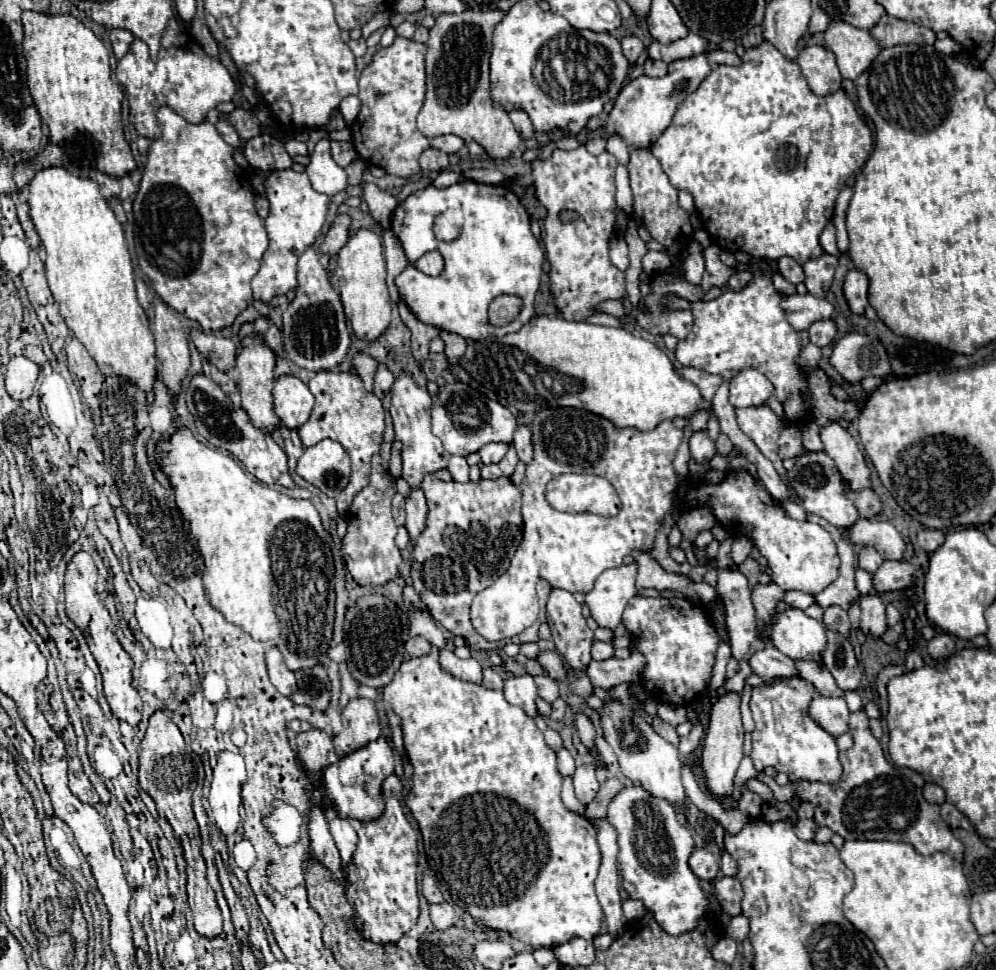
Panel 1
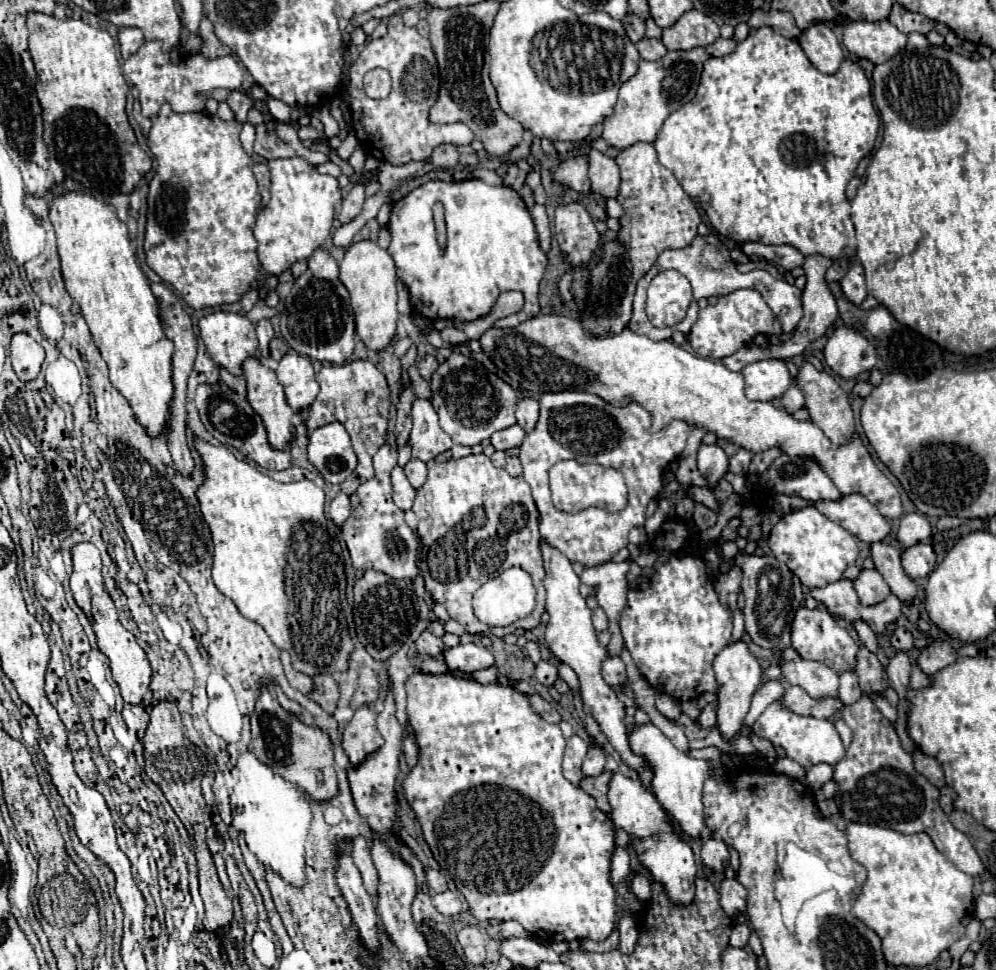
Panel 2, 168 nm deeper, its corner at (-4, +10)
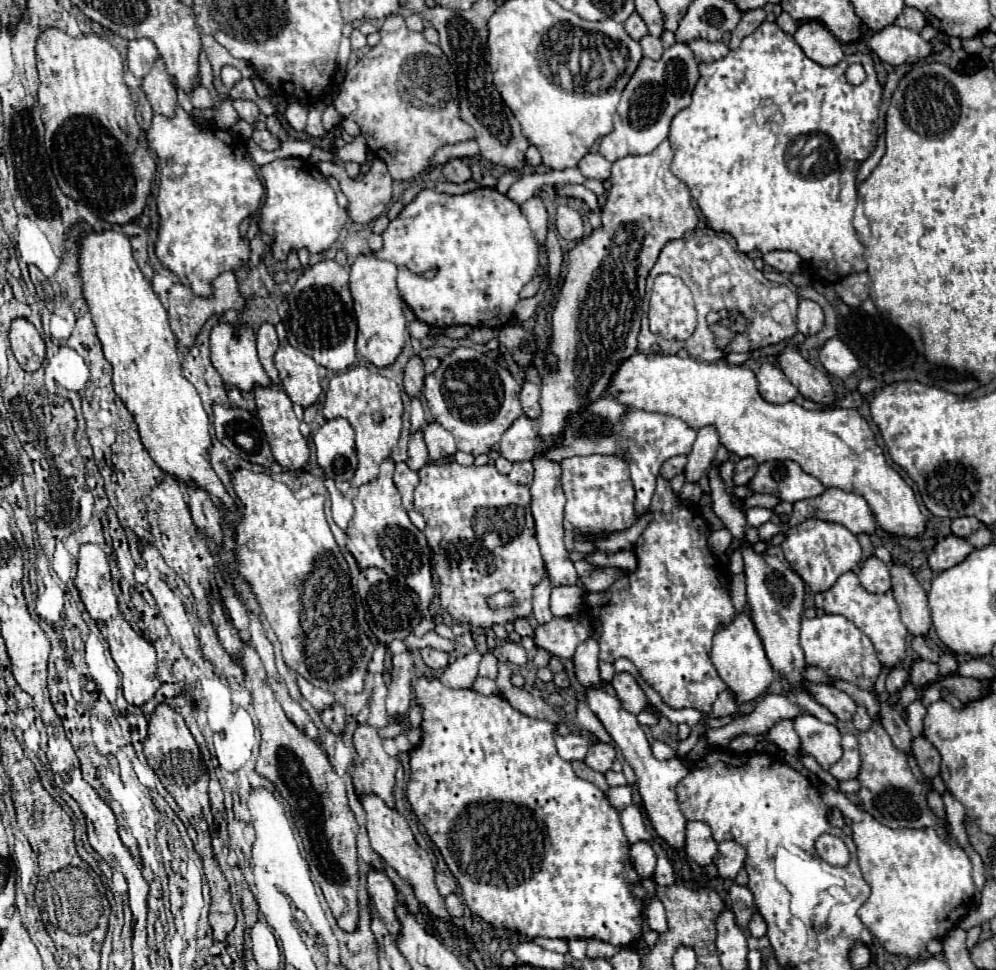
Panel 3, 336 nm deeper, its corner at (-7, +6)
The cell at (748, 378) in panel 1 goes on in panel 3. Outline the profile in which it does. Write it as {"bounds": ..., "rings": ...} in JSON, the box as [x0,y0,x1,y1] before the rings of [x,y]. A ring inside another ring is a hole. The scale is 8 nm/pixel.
{"bounds":[756,362,798,404],"rings":[[[764,362],[760,372],[756,374],[756,378],[758,378],[760,396],[766,402],[786,404],[798,396],[798,390],[790,384],[790,380],[784,376],[784,372],[776,364]]]}

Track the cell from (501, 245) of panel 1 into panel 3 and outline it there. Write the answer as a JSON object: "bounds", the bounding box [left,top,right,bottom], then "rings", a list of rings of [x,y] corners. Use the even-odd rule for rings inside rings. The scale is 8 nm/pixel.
{"bounds":[374,188,538,328],"rings":[[[476,188],[462,196],[422,190],[380,236],[384,244],[374,256],[398,266],[398,294],[416,318],[428,326],[448,328],[464,324],[472,328],[504,328],[514,318],[522,286],[528,284],[538,270],[538,242],[532,236],[528,220],[518,204],[496,188]],[[430,268],[436,268],[436,274],[428,280],[424,272]]]}

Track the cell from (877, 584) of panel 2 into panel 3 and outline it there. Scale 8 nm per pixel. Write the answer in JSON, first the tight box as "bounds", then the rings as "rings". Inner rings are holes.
{"bounds":[858,556,892,592],"rings":[[[868,556],[862,562],[858,578],[868,592],[886,592],[892,586],[890,568],[882,560],[878,560],[876,556]]]}

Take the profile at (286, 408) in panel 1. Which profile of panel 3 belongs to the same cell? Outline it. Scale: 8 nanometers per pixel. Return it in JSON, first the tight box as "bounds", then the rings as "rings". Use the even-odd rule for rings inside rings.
{"bounds":[274,344,322,408],"rings":[[[282,344],[274,354],[274,364],[280,372],[284,392],[294,404],[306,408],[318,400],[322,386],[318,378],[318,364],[310,356],[296,346]]]}

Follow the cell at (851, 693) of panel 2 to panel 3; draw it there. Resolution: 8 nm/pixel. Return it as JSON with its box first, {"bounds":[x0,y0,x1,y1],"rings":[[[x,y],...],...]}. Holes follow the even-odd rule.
{"bounds":[852,706,872,732],"rings":[[[858,706],[858,710],[856,710],[852,722],[854,722],[854,726],[856,726],[858,732],[864,732],[864,730],[868,730],[868,728],[872,726],[872,720],[870,720],[866,708],[862,708],[862,706]]]}

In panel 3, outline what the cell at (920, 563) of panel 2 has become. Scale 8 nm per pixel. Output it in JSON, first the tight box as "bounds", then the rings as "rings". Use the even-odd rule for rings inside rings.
{"bounds":[928,534,974,572],"rings":[[[952,534],[934,546],[932,554],[928,556],[928,566],[936,572],[947,570],[962,562],[972,550],[974,546],[966,538]]]}

